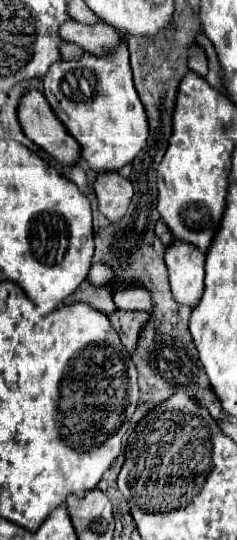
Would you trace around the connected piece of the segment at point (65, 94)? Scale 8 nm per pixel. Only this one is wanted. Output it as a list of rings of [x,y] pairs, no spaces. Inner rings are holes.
[[[121,44],[109,56],[83,54],[81,60],[63,60],[63,62],[53,64],[43,78],[43,86],[45,86],[45,98],[47,98],[49,106],[53,108],[55,116],[65,124],[65,128],[71,132],[71,136],[81,144],[81,158],[89,164],[89,168],[93,168],[97,172],[119,170],[125,164],[129,164],[143,150],[143,146],[149,138],[147,114],[143,110],[141,98],[133,84],[129,52],[127,52],[125,44]]]

